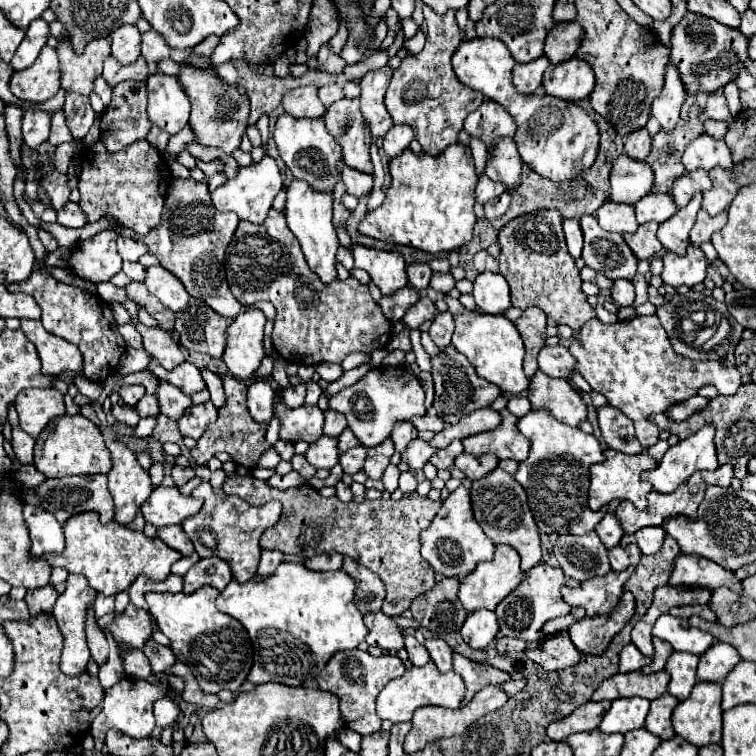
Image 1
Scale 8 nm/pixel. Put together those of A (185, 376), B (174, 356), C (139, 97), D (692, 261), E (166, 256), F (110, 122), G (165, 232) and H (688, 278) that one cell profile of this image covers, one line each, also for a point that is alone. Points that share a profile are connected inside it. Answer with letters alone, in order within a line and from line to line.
A
B
C F
D H
E G

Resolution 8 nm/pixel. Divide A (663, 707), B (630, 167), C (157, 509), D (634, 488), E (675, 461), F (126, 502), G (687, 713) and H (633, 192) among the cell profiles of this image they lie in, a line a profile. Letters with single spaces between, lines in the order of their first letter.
A
B H
C
D
E
F
G

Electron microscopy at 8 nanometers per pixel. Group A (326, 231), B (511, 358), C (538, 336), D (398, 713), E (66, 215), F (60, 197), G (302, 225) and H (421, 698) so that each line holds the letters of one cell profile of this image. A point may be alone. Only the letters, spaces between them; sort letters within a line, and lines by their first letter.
A G
B
C
D H
E
F

